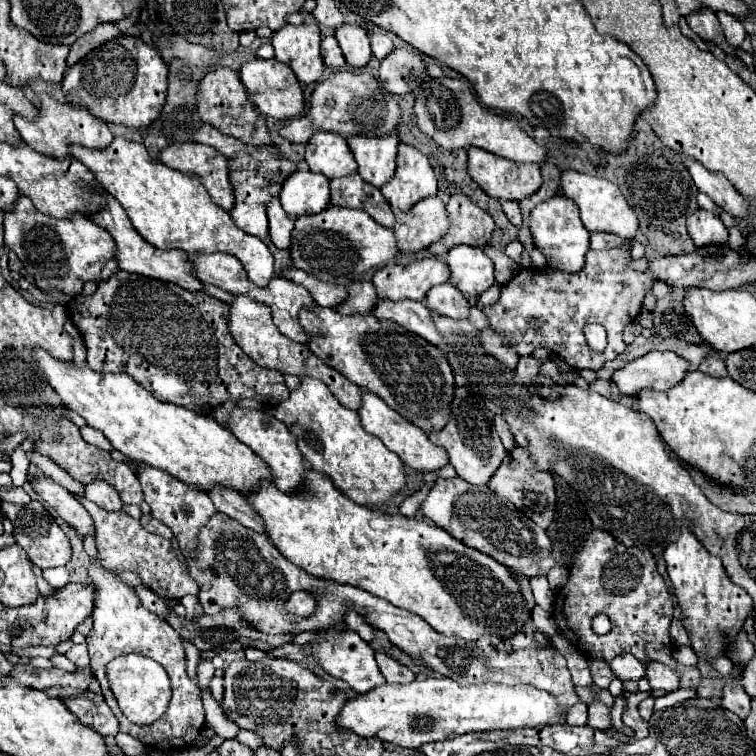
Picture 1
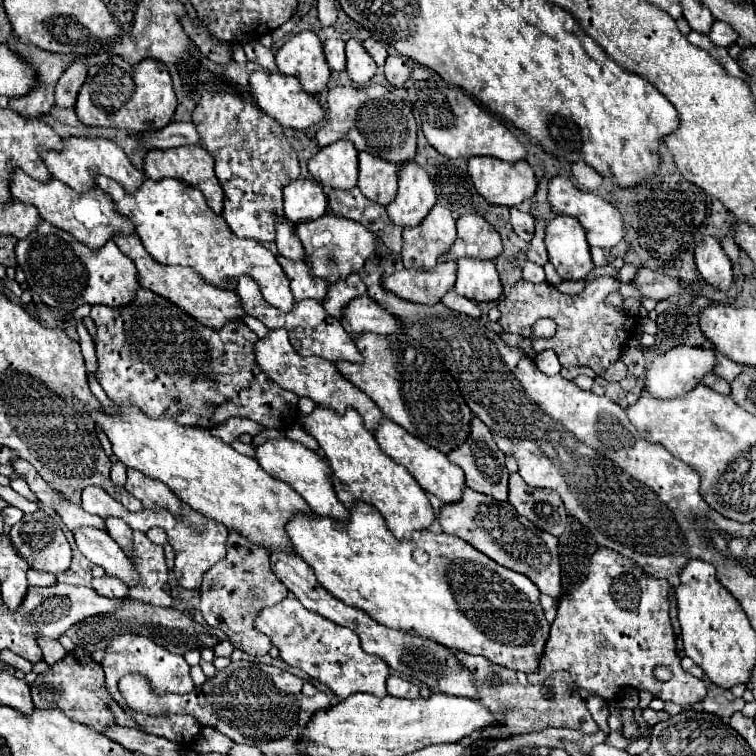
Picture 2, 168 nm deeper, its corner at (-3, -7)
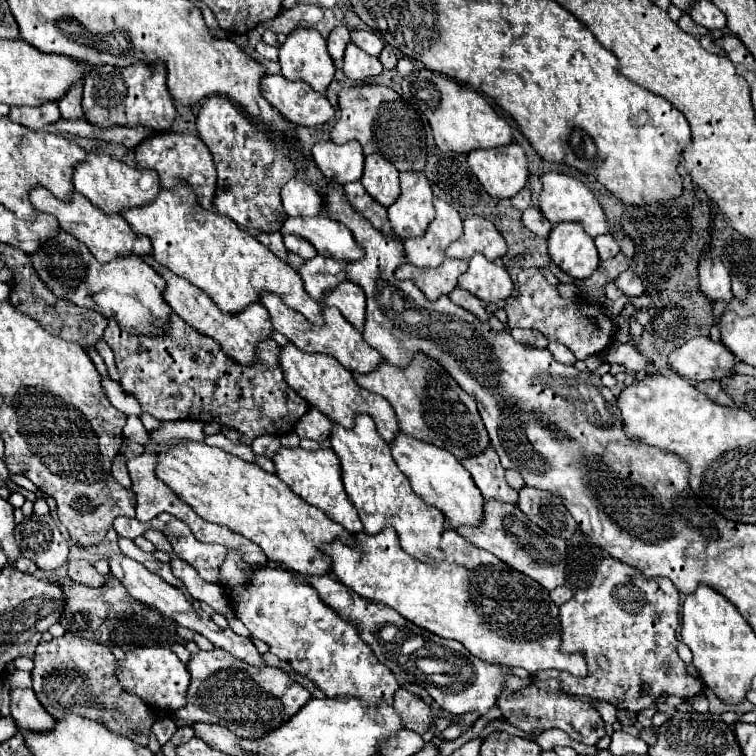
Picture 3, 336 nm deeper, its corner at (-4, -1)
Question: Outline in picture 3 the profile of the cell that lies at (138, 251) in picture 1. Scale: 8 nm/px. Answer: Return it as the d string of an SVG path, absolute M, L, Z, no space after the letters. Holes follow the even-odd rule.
M144 257L144 261L148 265L152 265L164 279L166 279L166 291L164 291L164 299L166 303L172 307L172 311L182 317L192 329L200 331L206 337L212 337L214 341L218 341L218 345L222 347L222 351L234 359L240 361L242 365L252 365L254 363L254 349L258 345L258 341L264 341L266 337L270 337L274 333L270 315L266 311L266 307L262 303L254 303L248 309L244 309L238 315L224 315L214 303L212 299L202 293L200 289L196 289L192 283L188 283L186 279L174 275L170 269L158 265L158 261L154 257Z

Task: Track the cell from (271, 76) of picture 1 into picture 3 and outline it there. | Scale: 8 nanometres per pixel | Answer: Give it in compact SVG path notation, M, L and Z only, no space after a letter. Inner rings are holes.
M266 75L260 83L260 93L294 125L314 127L330 123L336 117L330 101L302 81L286 81L282 75Z

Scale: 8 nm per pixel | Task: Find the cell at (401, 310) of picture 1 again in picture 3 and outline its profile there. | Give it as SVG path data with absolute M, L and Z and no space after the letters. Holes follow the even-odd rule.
M344 281L338 285L338 289L326 293L326 301L322 301L324 307L338 307L340 313L358 329L364 329L364 309L366 309L366 299L362 289L358 285Z

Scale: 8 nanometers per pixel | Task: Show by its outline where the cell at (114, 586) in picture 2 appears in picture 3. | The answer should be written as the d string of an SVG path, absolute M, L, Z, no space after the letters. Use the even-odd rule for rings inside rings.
M70 561L68 563L68 577L76 583L82 583L86 587L102 587L106 577L100 575L92 565L86 561Z

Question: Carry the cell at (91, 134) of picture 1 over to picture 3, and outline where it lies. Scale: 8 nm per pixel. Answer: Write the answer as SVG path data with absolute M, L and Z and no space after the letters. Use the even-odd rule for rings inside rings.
M88 153L88 159L74 169L74 187L98 209L106 211L106 215L120 215L122 209L148 205L150 201L154 201L154 197L158 197L162 189L158 173L154 173L152 169L130 169L128 165L114 161L112 157L102 153Z

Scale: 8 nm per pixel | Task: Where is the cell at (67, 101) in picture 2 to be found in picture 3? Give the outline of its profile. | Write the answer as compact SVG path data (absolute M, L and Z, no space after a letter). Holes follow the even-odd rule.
M76 85L74 89L70 89L66 93L66 97L62 97L58 101L60 113L64 119L84 119L84 111L82 111L82 87Z

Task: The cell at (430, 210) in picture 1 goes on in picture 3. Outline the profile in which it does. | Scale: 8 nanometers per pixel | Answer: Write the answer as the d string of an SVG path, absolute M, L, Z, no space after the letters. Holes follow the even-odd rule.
M434 199L434 207L436 219L430 223L426 235L404 241L406 259L416 267L438 267L444 261L448 245L462 235L458 211L440 199Z

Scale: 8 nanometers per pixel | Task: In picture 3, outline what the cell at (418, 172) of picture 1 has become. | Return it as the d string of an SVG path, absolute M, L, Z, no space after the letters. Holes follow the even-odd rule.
M400 173L400 189L398 201L388 207L388 219L394 233L404 241L426 233L434 219L434 205L432 189L424 173Z

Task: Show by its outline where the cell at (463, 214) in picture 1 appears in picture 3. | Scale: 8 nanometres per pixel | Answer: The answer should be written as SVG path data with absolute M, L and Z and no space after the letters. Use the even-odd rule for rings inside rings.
M484 217L464 219L464 233L448 249L446 257L468 261L474 253L482 253L488 261L496 261L506 253L506 241L498 229Z

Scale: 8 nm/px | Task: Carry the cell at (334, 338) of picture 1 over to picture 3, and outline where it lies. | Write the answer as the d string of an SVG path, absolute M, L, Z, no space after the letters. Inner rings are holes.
M416 355L406 369L398 369L384 361L376 371L368 375L354 373L354 379L360 387L382 395L392 405L402 433L442 447L450 451L458 461L474 457L474 453L482 453L482 449L490 447L490 439L482 427L476 401L466 391L462 391L460 385L434 359Z

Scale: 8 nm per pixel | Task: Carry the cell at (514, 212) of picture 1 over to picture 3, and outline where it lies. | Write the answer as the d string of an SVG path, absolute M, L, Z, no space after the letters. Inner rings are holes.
M528 207L524 213L522 213L522 221L524 225L536 233L538 237L548 237L550 231L552 231L552 223L540 213L540 209L534 209L534 207Z

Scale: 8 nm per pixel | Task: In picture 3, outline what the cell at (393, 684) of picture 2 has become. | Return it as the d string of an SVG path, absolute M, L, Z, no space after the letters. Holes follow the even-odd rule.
M398 689L394 697L394 709L398 709L398 715L402 721L406 721L406 729L424 735L432 723L432 709L422 699L412 695L406 689Z

